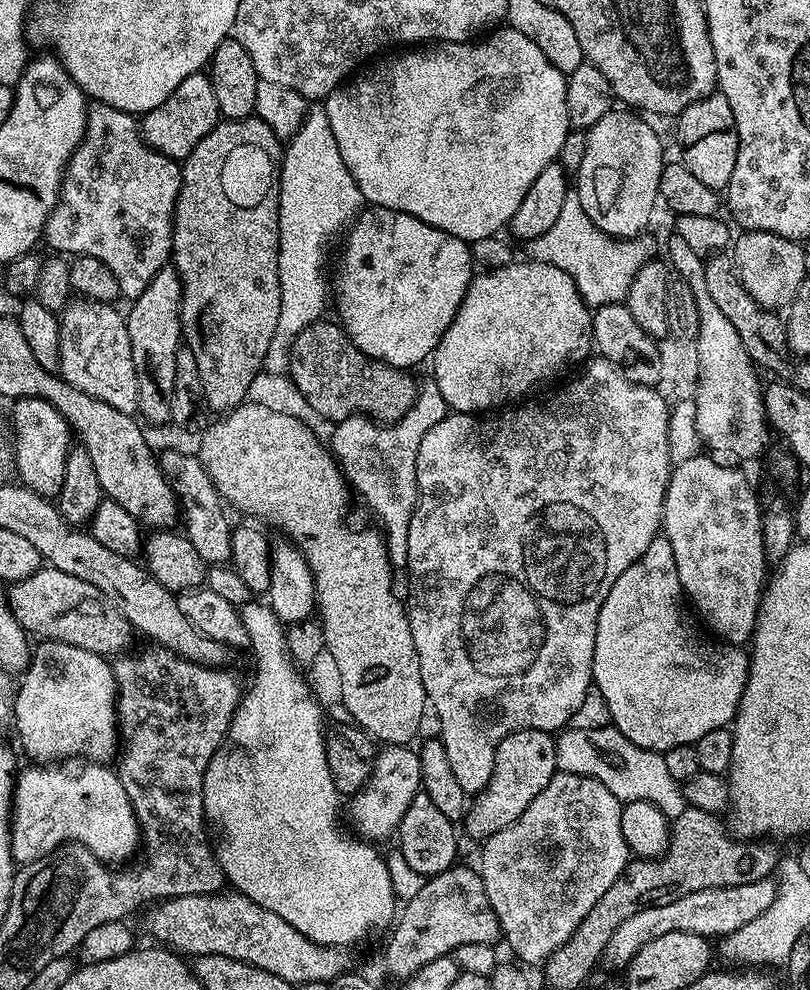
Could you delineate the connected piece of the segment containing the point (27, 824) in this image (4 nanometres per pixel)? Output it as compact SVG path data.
M72 762L67 766L28 766L28 768L19 773L16 777L16 795L14 797L14 811L12 814L12 859L21 865L32 864L35 860L40 860L46 854L50 854L54 849L60 847L61 844L78 843L88 847L97 858L107 862L112 866L120 866L128 860L132 855L137 855L138 849L142 844L142 833L140 831L140 823L136 821L136 812L130 806L130 798L126 794L126 790L122 786L119 775L115 771L111 772L111 767L103 764L94 764L91 762Z

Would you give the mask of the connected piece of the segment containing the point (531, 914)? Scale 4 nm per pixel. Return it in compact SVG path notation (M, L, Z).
M557 771L546 790L522 810L517 820L483 841L478 863L480 881L500 923L503 943L512 947L521 965L543 965L548 956L572 937L580 921L590 914L630 862L630 851L622 834L623 810L624 804L602 782L582 774Z

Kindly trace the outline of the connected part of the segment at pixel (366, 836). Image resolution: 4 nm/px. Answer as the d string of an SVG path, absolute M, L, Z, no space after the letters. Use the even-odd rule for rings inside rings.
M403 744L381 747L376 753L375 765L364 787L351 797L352 805L349 806L348 812L352 815L353 822L356 823L355 835L368 842L380 842L376 840L386 839L391 832L393 835L399 829L402 814L406 814L406 806L410 806L410 802L419 791L421 791L419 755L411 747Z

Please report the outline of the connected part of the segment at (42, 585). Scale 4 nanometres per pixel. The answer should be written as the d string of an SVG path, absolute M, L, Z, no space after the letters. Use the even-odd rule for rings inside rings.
M41 566L30 578L9 583L6 591L14 618L33 637L78 646L105 658L115 658L133 647L132 623L107 596L90 586L90 582L74 578L74 574Z

